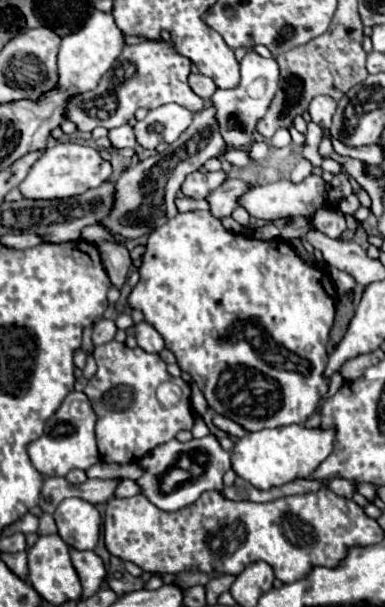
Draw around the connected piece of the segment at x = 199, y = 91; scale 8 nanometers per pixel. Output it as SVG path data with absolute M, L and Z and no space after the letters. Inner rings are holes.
M191 74L189 76L189 86L193 88L193 92L197 96L201 96L203 100L209 100L209 96L213 96L213 92L217 90L215 82L203 74Z

